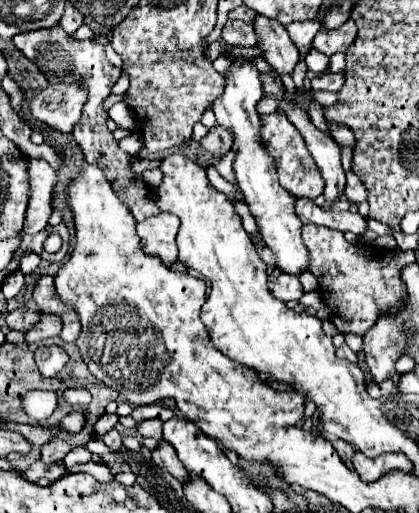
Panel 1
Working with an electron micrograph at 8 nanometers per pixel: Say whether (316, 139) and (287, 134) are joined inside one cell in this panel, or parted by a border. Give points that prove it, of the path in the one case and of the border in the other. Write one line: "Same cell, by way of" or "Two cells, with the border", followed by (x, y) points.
Two cells, with the border (261, 117), (266, 114), (283, 111), (288, 120), (296, 126), (304, 137), (306, 146), (314, 162), (316, 162), (316, 166), (320, 168), (323, 178)

